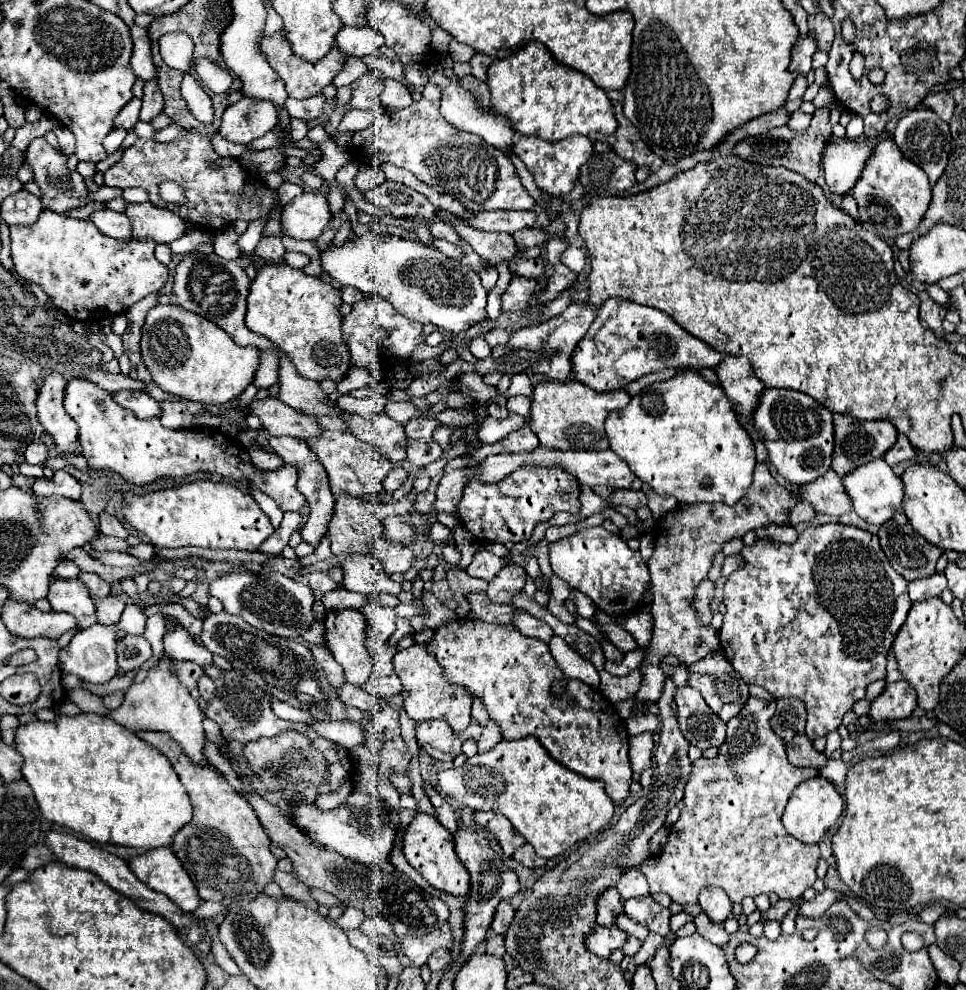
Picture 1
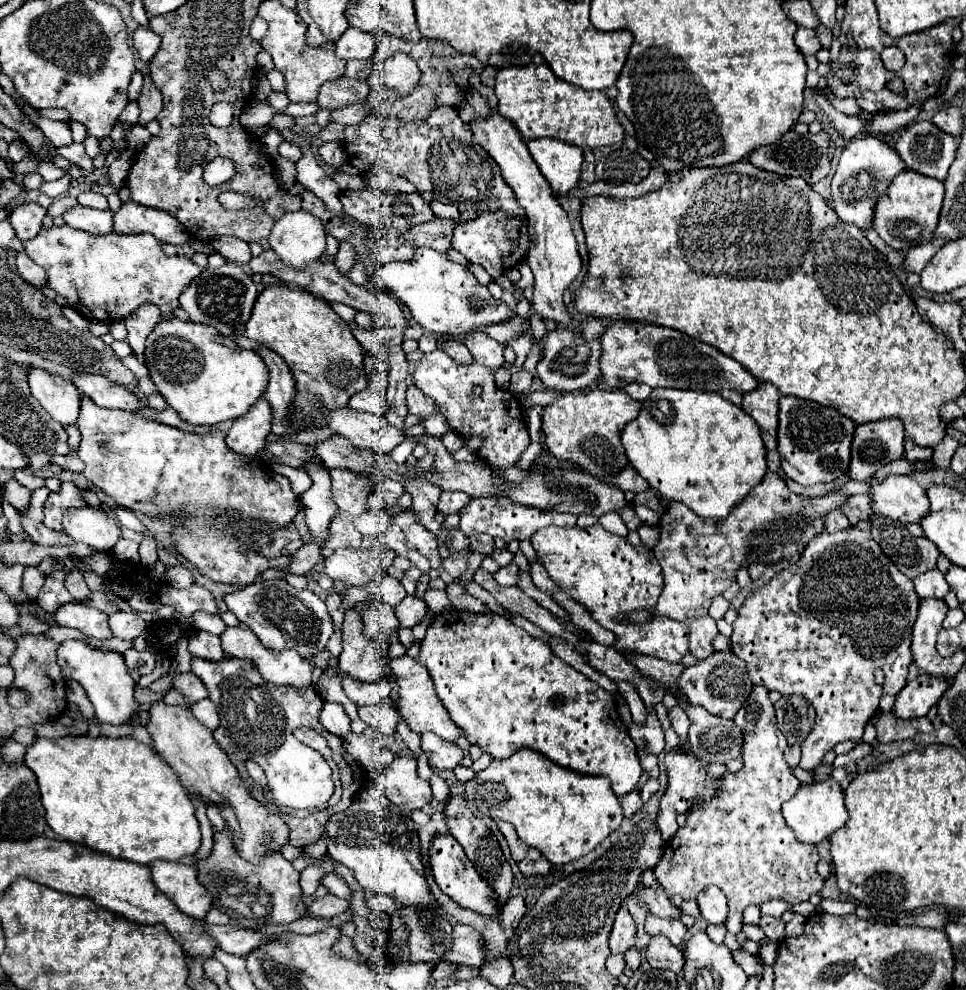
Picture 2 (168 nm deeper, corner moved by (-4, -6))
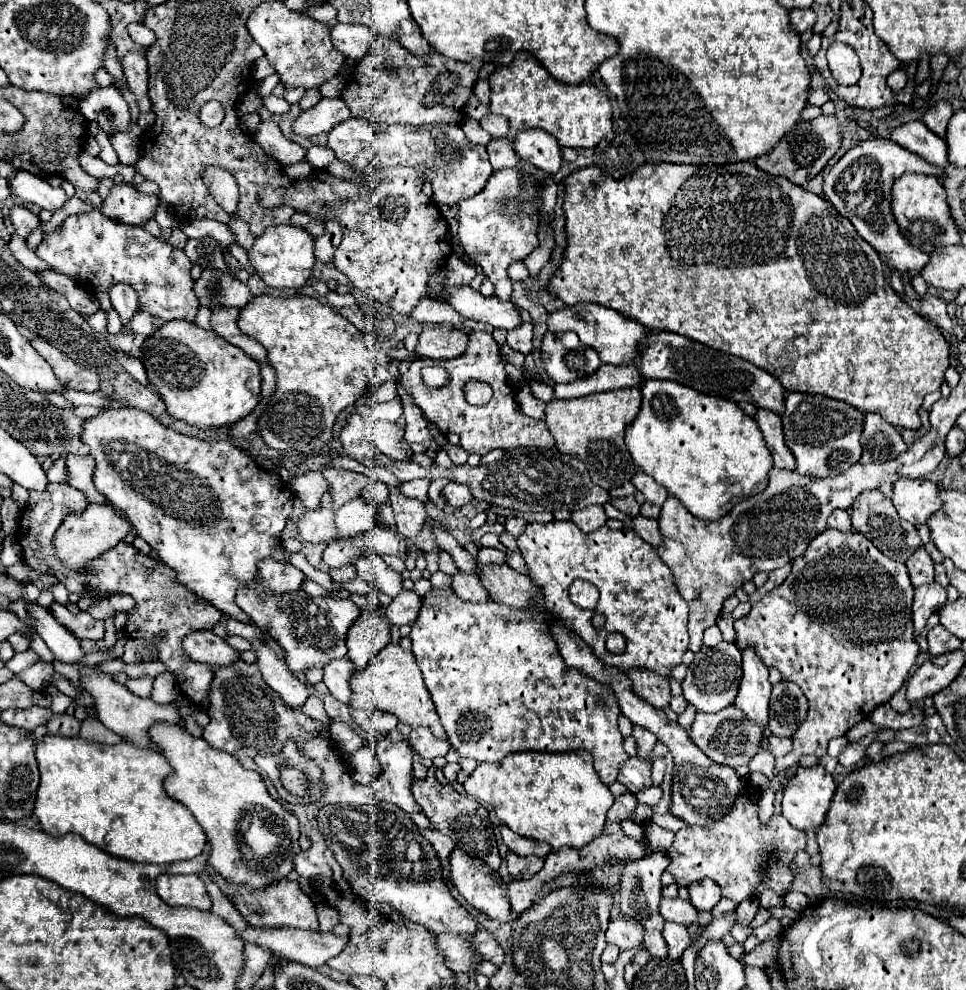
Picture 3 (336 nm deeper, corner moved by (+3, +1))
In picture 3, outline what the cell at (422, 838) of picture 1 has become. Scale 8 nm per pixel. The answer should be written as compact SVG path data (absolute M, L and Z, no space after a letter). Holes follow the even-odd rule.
M454 847L450 853L450 881L454 885L454 889L478 911L486 913L490 919L494 921L510 921L510 901L506 895L506 885L500 881L498 873L494 869L490 869L486 863L466 855L462 849Z

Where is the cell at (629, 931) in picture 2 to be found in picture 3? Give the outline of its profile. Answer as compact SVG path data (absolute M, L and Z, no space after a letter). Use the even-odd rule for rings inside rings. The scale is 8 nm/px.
M624 917L610 919L606 941L614 943L622 951L626 951L626 949L642 945L642 933L644 933L642 925L638 921L634 921L634 919L624 919Z

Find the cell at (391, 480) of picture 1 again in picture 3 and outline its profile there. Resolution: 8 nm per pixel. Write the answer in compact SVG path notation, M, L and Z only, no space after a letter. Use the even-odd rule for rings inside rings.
M376 481L376 483L370 483L364 491L362 491L362 497L372 503L372 505L380 505L380 503L386 503L388 501L388 485Z

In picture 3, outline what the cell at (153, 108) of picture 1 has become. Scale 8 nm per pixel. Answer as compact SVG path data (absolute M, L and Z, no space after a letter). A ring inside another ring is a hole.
M130 51L122 59L122 71L126 75L130 91L136 95L138 109L142 113L150 111L152 101L148 97L148 63L146 63L146 57L142 53L138 53L138 51Z

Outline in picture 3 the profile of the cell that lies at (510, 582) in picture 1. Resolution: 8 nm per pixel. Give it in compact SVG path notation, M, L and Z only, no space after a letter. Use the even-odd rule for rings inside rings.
M482 547L478 553L478 563L480 565L504 565L506 563L506 555L502 551L490 549L490 547Z

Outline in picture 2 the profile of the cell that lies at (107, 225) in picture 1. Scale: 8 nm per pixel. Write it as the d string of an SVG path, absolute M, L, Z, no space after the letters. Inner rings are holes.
M73 206L63 212L67 226L85 230L91 234L109 234L113 232L113 214L109 210L95 210L87 206Z

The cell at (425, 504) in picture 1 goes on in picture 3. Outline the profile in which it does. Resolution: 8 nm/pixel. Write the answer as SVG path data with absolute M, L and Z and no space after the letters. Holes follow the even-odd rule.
M448 483L442 489L442 495L444 495L446 503L452 505L452 507L462 507L462 505L466 505L466 503L472 501L470 487L468 485L460 485L460 483Z

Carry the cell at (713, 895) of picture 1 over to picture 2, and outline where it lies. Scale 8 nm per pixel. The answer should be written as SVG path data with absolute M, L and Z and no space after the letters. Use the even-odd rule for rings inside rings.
M717 886L705 888L699 894L697 902L699 902L701 916L709 924L723 924L727 920L727 898L725 898L725 894Z

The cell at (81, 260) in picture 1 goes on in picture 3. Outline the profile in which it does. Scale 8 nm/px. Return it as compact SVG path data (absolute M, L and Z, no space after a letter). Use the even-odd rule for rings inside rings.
M100 211L70 215L42 239L34 253L44 259L52 271L74 279L78 287L94 297L98 293L108 293L116 283L126 283L138 293L142 311L162 321L196 319L198 301L192 293L192 261L184 251L150 235L142 225L124 225L104 217Z

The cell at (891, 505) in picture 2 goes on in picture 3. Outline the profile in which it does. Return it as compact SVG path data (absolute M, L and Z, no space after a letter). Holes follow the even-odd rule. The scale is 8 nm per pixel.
M898 477L892 489L892 503L898 515L912 525L922 525L926 519L942 509L938 499L938 487L928 479Z

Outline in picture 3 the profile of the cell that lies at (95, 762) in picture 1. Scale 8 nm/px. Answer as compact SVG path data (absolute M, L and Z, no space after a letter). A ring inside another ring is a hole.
M44 735L36 741L36 759L40 767L40 787L34 815L40 819L46 833L62 835L72 831L114 857L138 863L174 863L192 859L204 851L206 833L202 833L202 827L190 817L190 811L182 809L162 787L164 777L172 771L158 751L136 747L124 739L116 745L104 745L82 737Z

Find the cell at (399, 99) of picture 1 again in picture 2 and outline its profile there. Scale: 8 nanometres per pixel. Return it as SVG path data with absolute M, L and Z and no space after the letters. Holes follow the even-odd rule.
M339 78L333 82L325 82L319 90L317 96L317 104L321 108L341 108L341 106L349 106L349 104L357 104L359 100L365 100L369 96L371 88L367 82L359 82L359 80L351 80L351 78Z

